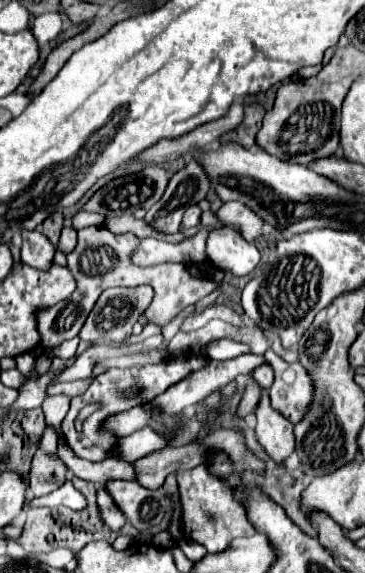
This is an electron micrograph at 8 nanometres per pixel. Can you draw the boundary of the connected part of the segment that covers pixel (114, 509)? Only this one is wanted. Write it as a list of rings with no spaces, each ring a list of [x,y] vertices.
[[[101,486],[101,488],[97,490],[97,504],[99,504],[99,510],[101,510],[103,522],[105,522],[111,530],[119,532],[119,530],[123,528],[123,524],[125,524],[125,516],[123,516],[123,512],[119,510],[119,506],[115,504],[115,500],[109,496],[109,492],[105,490],[105,486]]]

